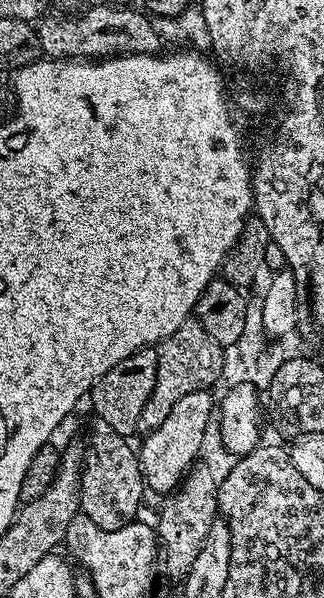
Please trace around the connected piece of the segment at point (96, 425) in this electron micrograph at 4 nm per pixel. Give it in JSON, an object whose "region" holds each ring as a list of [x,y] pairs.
{"region":[[[93,419],[92,433],[88,436],[86,451],[84,454],[84,468],[80,471],[80,511],[94,526],[102,526],[102,530],[118,530],[122,526],[133,523],[140,512],[140,503],[144,500],[146,485],[144,482],[144,472],[140,468],[140,457],[137,449],[132,448],[129,437],[118,434],[106,426],[106,422]]]}

